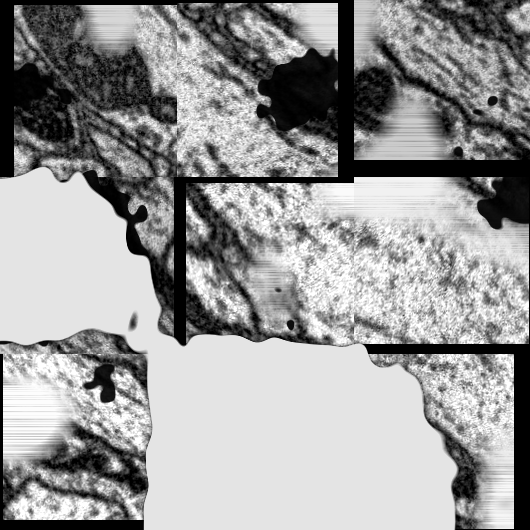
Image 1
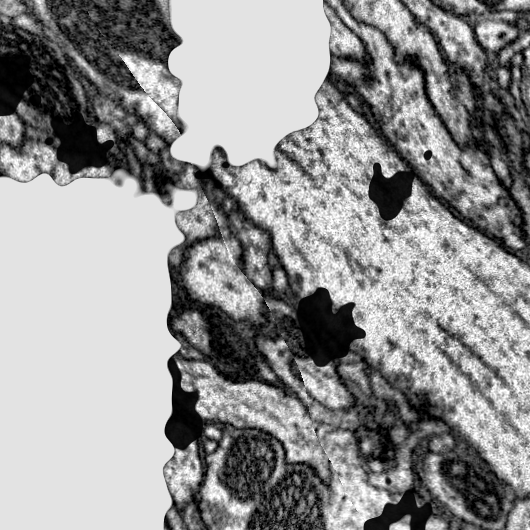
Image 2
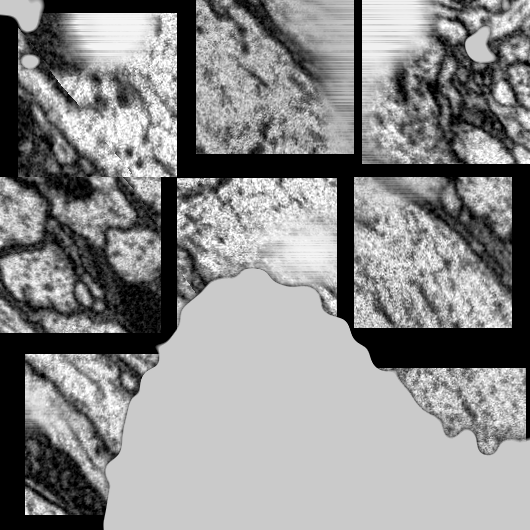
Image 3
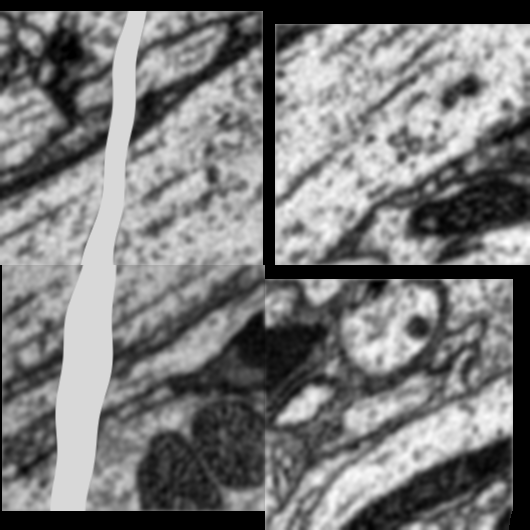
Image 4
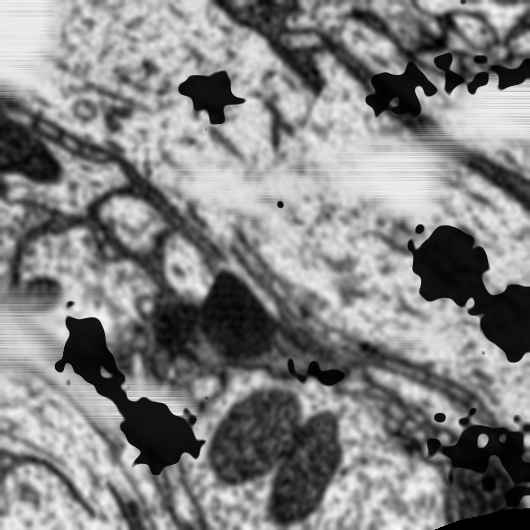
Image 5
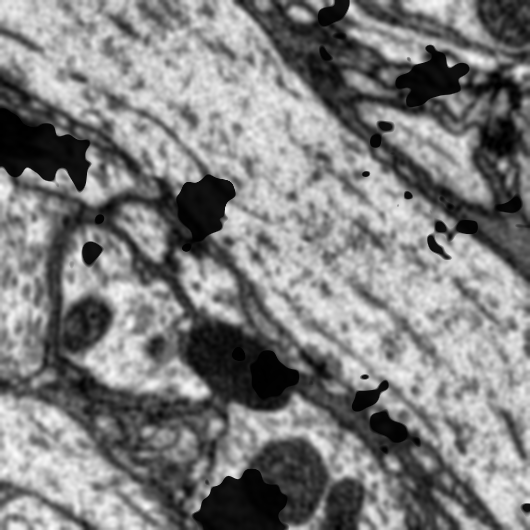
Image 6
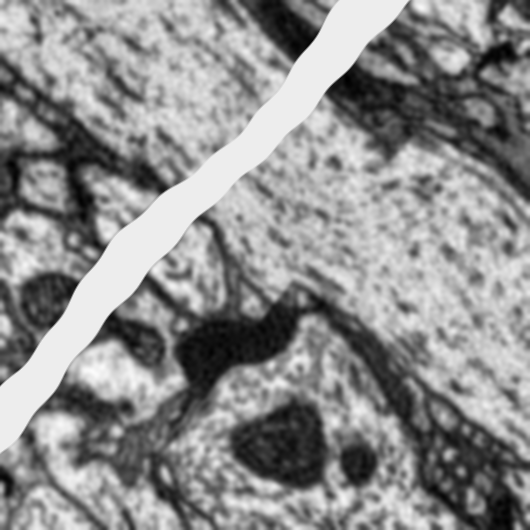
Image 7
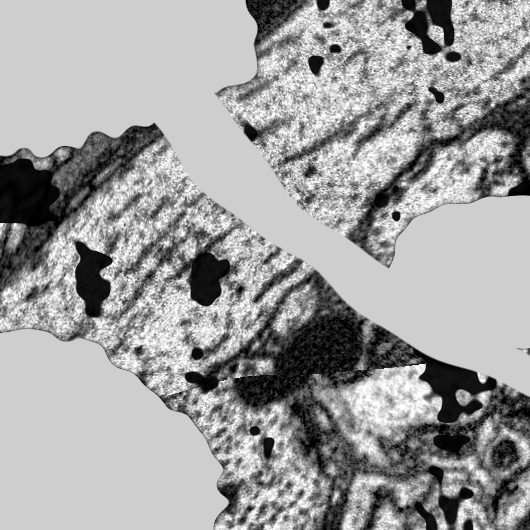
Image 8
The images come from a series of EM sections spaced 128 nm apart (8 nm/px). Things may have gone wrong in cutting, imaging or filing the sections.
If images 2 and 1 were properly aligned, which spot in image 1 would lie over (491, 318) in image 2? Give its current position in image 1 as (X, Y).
(495, 322)

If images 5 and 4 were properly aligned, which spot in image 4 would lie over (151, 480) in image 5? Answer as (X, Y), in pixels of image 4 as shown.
(305, 525)

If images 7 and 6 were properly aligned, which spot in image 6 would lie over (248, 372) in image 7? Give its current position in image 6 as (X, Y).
(250, 412)

